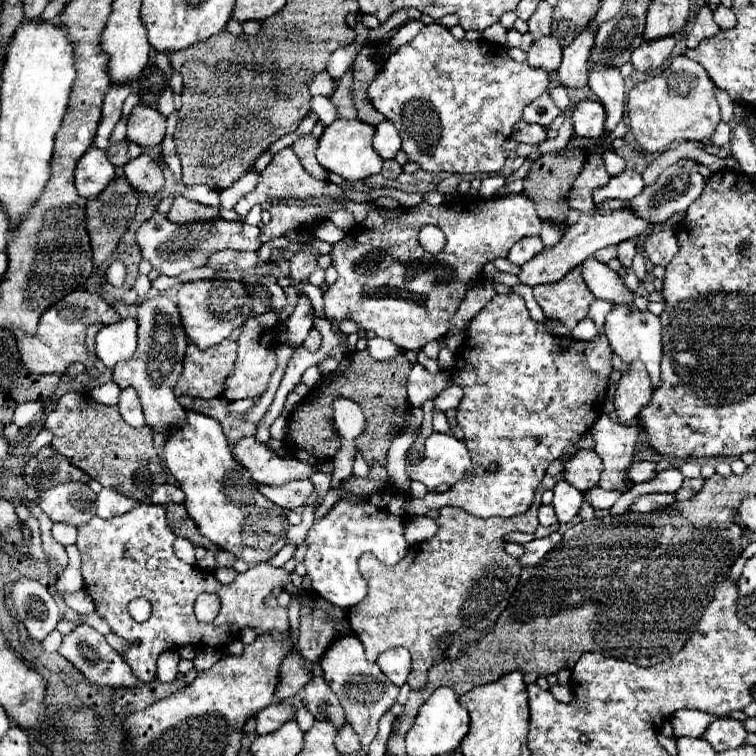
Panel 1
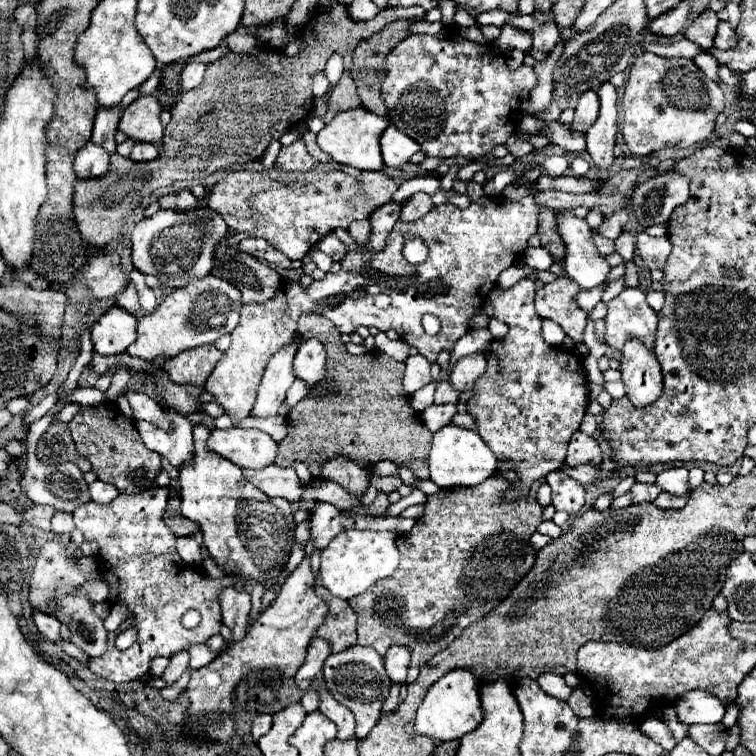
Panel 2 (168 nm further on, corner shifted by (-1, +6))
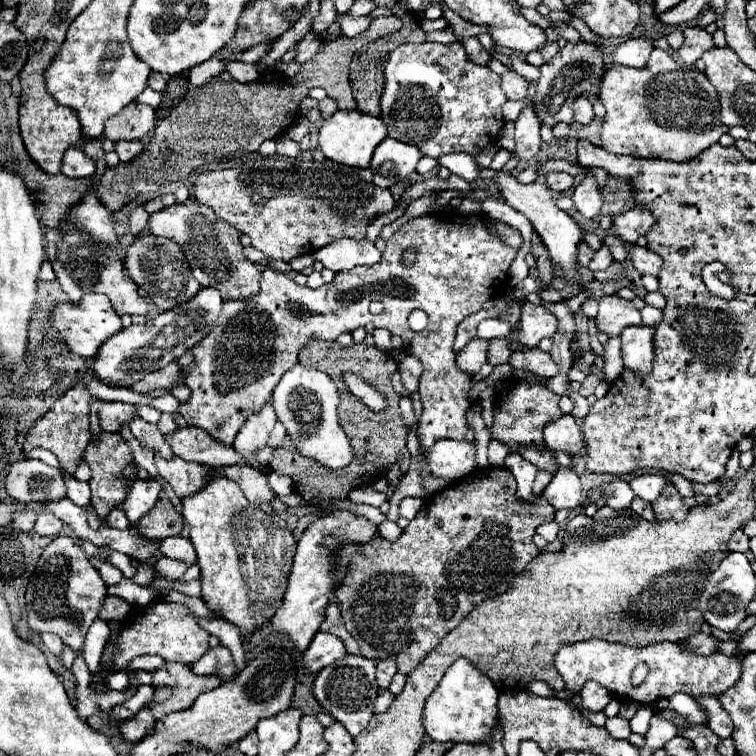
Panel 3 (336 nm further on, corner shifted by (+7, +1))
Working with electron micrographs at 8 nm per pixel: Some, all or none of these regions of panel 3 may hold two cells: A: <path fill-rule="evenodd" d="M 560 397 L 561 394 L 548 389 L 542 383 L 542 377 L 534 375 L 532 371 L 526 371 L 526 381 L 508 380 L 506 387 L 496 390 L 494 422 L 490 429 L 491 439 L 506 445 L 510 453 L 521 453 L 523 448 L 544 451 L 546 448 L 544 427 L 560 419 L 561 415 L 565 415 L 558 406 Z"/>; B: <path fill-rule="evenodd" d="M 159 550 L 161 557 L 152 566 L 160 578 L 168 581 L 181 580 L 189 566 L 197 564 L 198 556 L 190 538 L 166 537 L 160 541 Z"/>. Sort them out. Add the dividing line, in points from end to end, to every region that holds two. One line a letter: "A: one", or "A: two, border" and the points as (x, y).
A: one
B: two, border (161, 556), (179, 559), (189, 565)

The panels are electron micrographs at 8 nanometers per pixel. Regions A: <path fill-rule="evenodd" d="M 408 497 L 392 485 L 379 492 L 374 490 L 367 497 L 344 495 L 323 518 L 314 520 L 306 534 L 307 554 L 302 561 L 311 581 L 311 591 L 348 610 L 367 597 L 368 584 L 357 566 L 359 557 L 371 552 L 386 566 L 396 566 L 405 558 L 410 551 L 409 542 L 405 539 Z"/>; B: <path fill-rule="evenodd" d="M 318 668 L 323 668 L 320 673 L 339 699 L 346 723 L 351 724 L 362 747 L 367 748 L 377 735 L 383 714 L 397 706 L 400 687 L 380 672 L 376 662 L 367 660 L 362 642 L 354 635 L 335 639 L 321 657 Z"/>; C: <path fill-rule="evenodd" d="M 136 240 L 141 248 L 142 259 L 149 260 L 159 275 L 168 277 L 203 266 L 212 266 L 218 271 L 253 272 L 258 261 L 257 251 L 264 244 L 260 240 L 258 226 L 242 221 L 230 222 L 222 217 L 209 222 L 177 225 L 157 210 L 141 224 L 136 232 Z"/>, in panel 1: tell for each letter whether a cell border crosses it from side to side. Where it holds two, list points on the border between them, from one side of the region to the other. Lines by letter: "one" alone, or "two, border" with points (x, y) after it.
A: one
B: one
C: two, border (256, 251), (230, 248), (221, 249), (215, 251), (206, 260), (206, 265)

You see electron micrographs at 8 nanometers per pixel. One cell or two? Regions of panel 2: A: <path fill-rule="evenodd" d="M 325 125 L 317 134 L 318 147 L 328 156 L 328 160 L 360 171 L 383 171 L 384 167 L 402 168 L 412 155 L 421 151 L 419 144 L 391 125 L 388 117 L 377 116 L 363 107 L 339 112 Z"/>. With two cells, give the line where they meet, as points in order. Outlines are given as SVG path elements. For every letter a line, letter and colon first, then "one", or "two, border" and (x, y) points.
A: two, border (391, 125), (381, 134), (378, 143), (385, 166)

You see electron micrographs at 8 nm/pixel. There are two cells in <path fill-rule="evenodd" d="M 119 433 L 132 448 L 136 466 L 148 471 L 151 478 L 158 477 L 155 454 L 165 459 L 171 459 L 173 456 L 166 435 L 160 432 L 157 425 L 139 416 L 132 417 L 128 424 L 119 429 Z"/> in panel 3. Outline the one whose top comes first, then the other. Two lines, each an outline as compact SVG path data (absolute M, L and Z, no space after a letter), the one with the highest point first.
M134 416L128 422L132 435L142 446L152 450L155 454L161 455L161 458L171 459L173 451L168 444L168 440L164 433L160 432L157 425L149 423L142 417Z
M124 424L122 428L119 429L119 433L121 437L123 437L124 440L129 443L130 448L132 448L136 466L148 471L151 478L158 477L159 474L155 464L155 452L152 452L152 450L149 450L148 448L142 446L142 443L137 442L127 424Z

